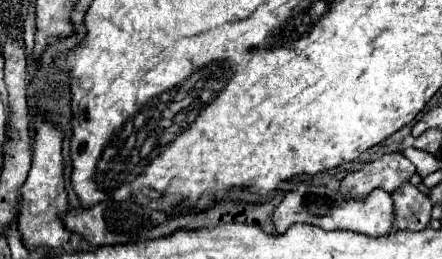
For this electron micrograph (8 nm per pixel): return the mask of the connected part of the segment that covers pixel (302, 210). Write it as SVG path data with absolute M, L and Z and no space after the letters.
M314 186L314 188L296 188L286 194L286 198L280 202L280 206L274 210L274 224L278 234L284 234L292 224L304 222L318 226L322 230L350 230L356 234L366 234L372 238L384 236L392 232L394 222L396 222L396 212L394 212L394 200L392 194L386 190L372 190L364 198L340 198L338 192L324 188L324 186Z

